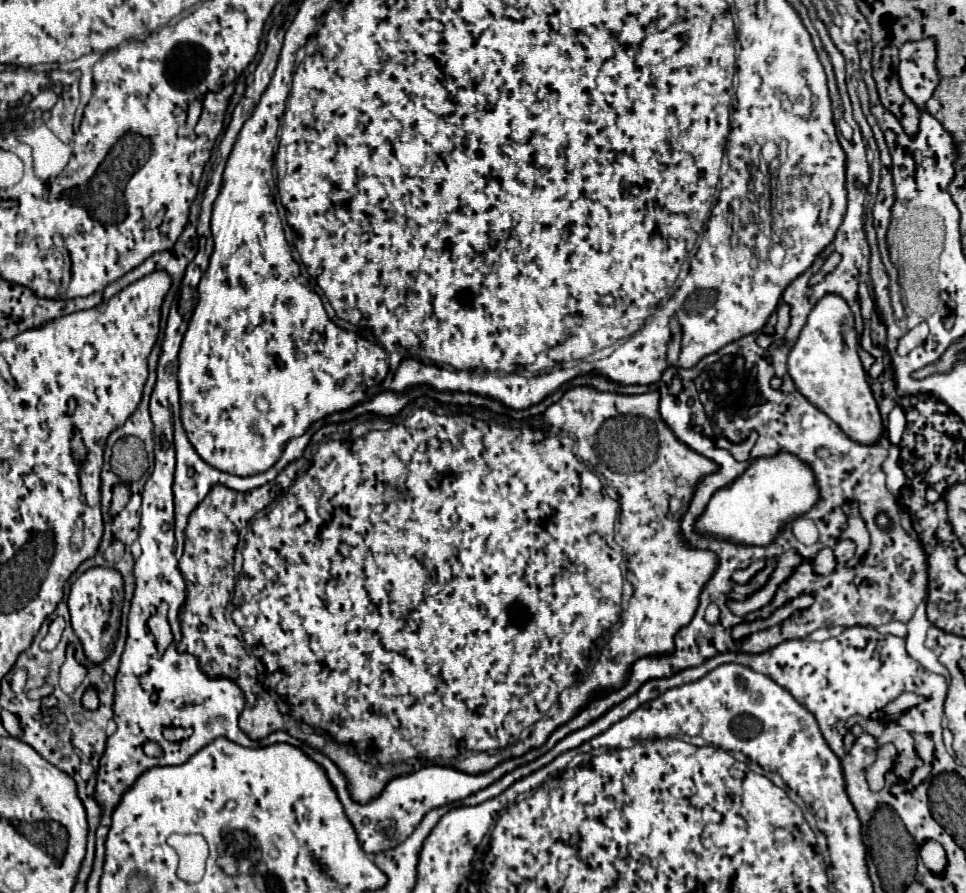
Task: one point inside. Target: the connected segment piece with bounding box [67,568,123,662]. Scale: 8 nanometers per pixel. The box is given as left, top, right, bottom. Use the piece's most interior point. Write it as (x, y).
(89, 601)

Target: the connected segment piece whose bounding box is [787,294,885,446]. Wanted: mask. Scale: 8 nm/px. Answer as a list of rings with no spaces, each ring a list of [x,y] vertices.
[[[824,296],[810,312],[797,342],[787,360],[788,374],[797,390],[821,412],[825,412],[851,440],[873,446],[883,434],[883,418],[879,414],[873,392],[867,384],[863,364],[857,356],[859,336],[853,328],[853,312],[849,304],[837,296]]]

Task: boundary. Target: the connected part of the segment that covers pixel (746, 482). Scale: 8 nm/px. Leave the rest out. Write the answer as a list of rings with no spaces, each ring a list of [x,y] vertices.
[[[779,450],[773,456],[755,458],[741,476],[719,488],[695,520],[695,530],[731,544],[769,546],[789,520],[807,514],[819,500],[819,486],[811,466],[795,454]]]

